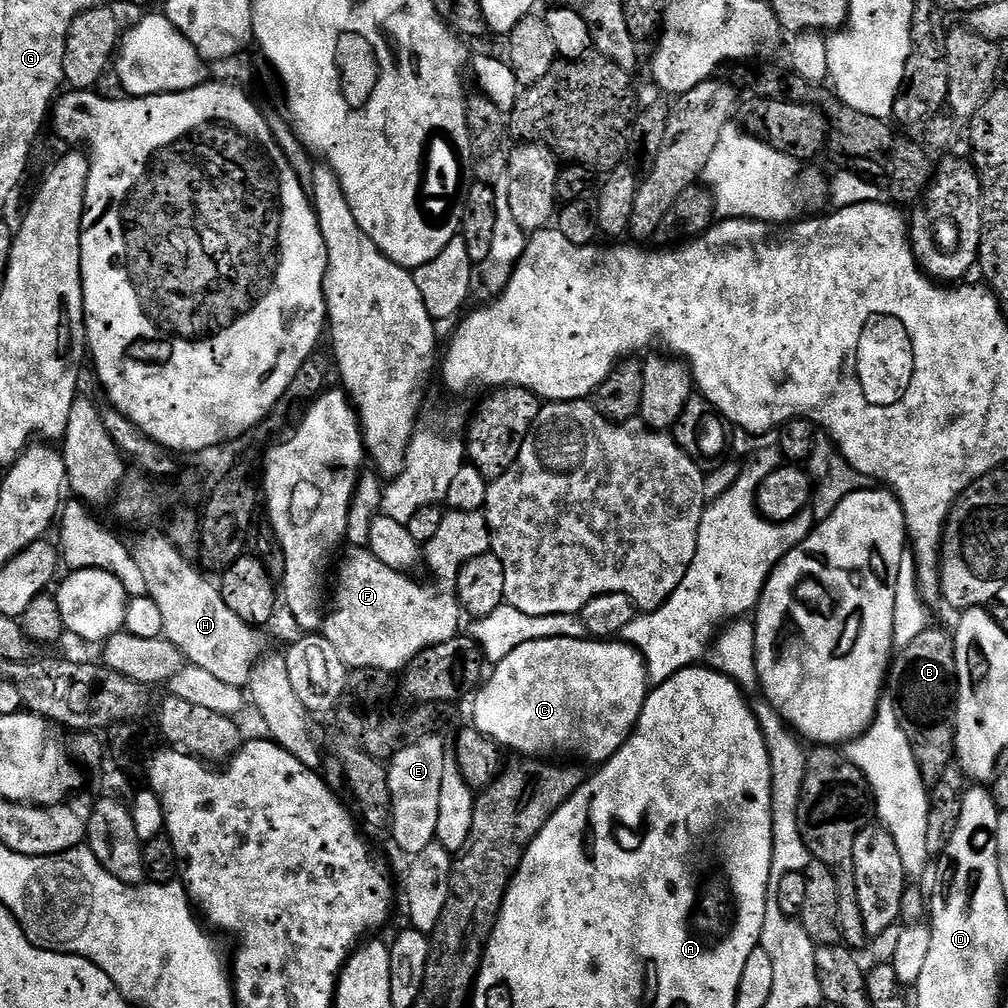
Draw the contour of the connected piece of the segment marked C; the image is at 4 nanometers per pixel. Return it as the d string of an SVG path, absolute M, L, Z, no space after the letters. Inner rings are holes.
M551 636L526 642L503 653L493 668L474 696L474 727L505 749L524 752L520 754L528 758L548 754L544 752L577 752L595 766L607 764L635 730L650 691L643 654L616 638L575 640Z

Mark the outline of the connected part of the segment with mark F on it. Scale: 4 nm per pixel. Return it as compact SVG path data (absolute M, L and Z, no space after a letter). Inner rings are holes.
M352 550L341 562L340 573L334 576L336 601L333 604L331 601L330 611L325 615L322 635L334 650L338 650L349 669L377 668L396 674L407 668L431 644L445 644L461 635L462 609L455 595L451 591L435 592L412 578L409 573L386 566L386 562L378 562L376 555L367 550Z

